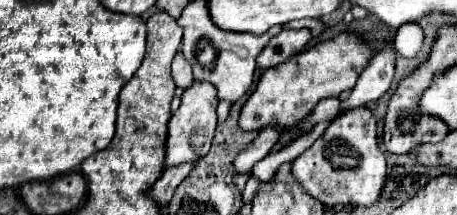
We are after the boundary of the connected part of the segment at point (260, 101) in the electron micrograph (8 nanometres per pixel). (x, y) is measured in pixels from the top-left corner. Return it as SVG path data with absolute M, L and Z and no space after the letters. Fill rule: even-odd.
M340 32L330 40L318 42L316 46L294 54L286 62L268 68L248 102L240 112L240 126L244 130L260 130L268 124L278 122L280 126L290 126L312 112L320 100L336 98L344 90L352 90L360 72L372 60L372 44L358 38L354 32Z

